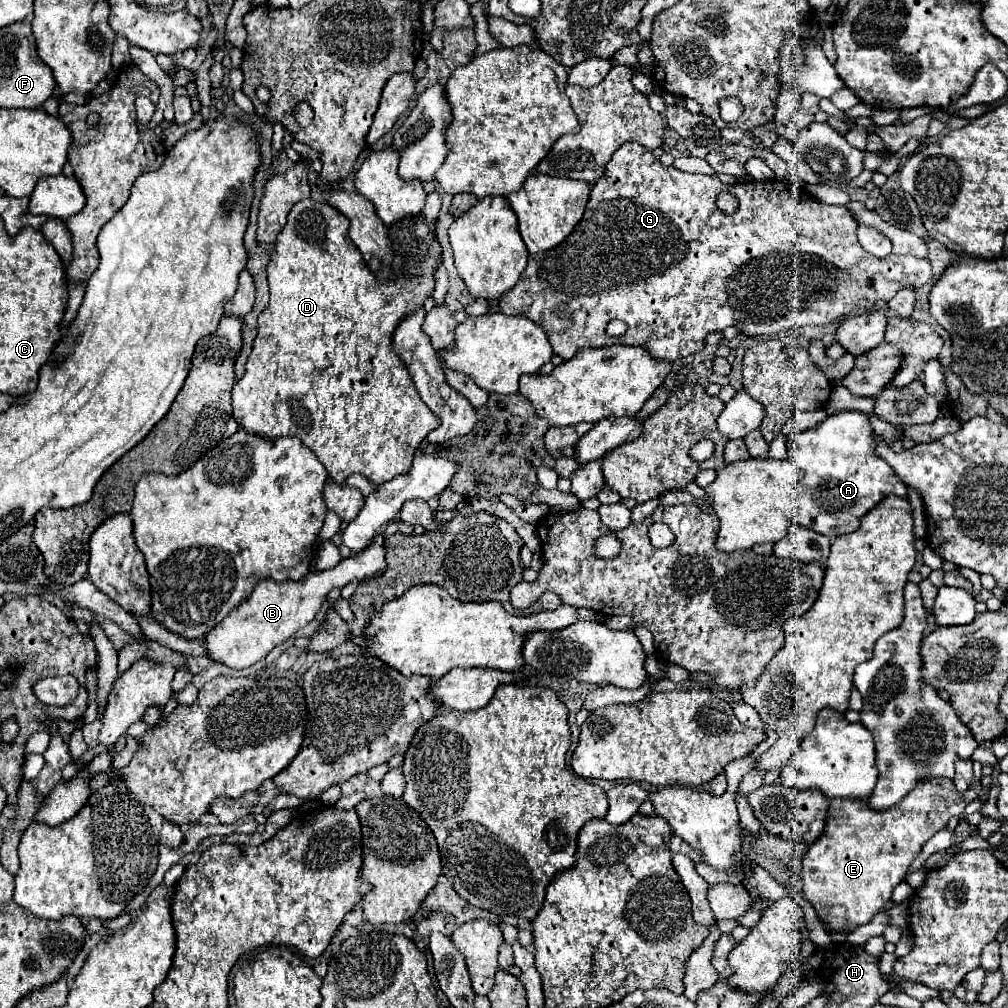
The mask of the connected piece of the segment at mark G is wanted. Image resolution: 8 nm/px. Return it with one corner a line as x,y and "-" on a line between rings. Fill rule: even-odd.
627,142
615,150
615,154
611,156
611,160
605,166
603,178
599,178
593,184
591,194
589,194
589,204
585,208
581,222
575,226
575,230
557,248
529,256
529,264
525,268
523,276
519,278
519,282
499,298
499,308
503,314
525,316
525,318
533,320
535,324
539,324
545,330
545,334
549,336
553,352
557,356
561,356
563,360
573,358
573,354
581,348
605,348
605,346
613,346
613,344
627,344
627,346
645,348
657,360
673,362
673,360
685,358
689,354
695,354
697,350
703,348
703,338
707,334
721,332
729,326
737,326
743,336
761,336
761,334
773,336
779,330
801,328
807,324
825,326
825,324
839,322
853,312
871,312
871,310
875,310
875,304
879,300
889,302
895,296
895,292
899,292
901,288
919,288
919,286
925,286
933,278
929,260
921,260
915,256
897,256
897,254
891,254
887,258
877,258
877,256
867,254
855,236
857,228
857,221
845,206
823,204
819,200
815,200
807,190
799,188
797,184
793,184
789,180
761,180
761,182
747,180
747,182
723,184
723,182
719,182
717,176
687,174
687,172
681,172
673,166
663,166
647,148
643,148
635,142
-
721,192
729,192
737,198
739,206
737,206
735,214
725,214
717,208
717,198
-
613,318
623,320
627,324
627,332
619,338
611,338
605,334
605,326

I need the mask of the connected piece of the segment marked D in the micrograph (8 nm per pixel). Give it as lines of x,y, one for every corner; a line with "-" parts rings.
307,198
289,212
267,268
271,288
269,306
259,314
257,338
245,364
247,372
235,384
231,404
237,424
249,434
269,440
297,436
313,450
339,486
355,472
379,486
397,474
407,474
419,444
441,424
419,398
401,358
391,350
395,326
407,312
415,312
427,294
433,292
433,270
441,258
441,246
421,216
389,226
395,248
393,268
403,274
395,274
395,280
383,284
367,268
361,252
349,240
347,228
349,220
327,202

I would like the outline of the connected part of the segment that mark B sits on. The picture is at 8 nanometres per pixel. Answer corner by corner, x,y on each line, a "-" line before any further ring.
369,544
363,552
357,556
341,560
335,568
321,570
321,572
309,572
303,576
303,580
285,580
285,582
275,582
275,580
261,580
249,600
239,604
225,620
223,624
215,626
207,636
205,636
205,648
207,656
227,664
235,670
243,670
247,666
253,666
255,662
263,660
271,648
279,646
297,630
301,630
305,624
309,624
319,608
325,602
325,596
333,588
343,588
349,582
361,582
367,578
373,578
377,572
385,572
385,546
379,544

